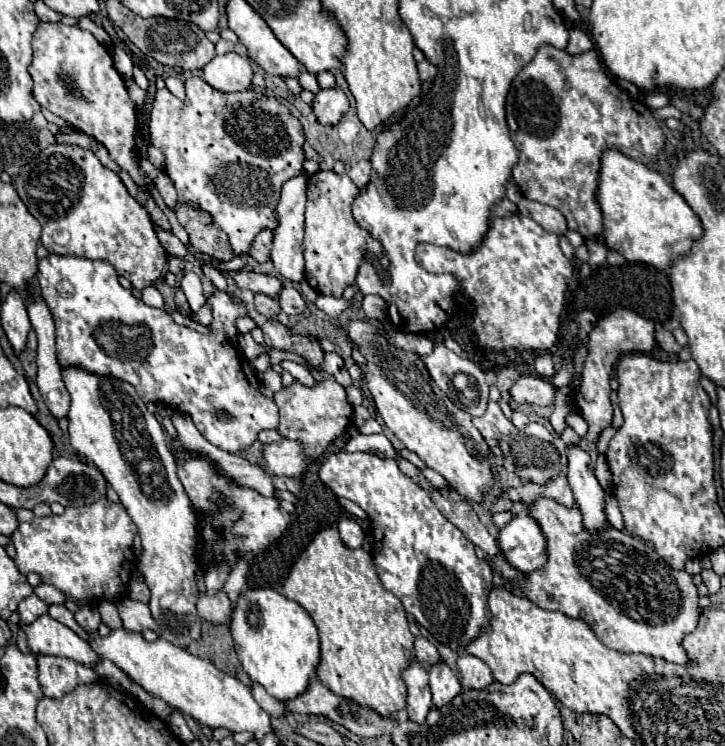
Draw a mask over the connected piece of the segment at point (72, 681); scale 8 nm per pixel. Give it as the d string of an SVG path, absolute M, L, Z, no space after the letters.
M37 655L37 679L45 697L61 699L77 685L97 681L97 675L91 667L83 667L73 659Z

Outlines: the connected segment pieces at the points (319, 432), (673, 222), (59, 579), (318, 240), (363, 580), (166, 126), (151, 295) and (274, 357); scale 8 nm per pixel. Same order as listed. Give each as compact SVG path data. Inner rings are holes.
M319 379L313 387L293 381L289 387L275 393L273 401L279 407L277 431L285 439L299 439L299 443L303 443L303 455L311 455L311 459L321 457L323 451L347 429L353 413L353 407L345 397L345 387L335 379Z
M607 149L601 155L597 203L603 213L607 247L621 253L627 261L647 263L657 269L665 269L673 259L683 257L703 231L685 199L657 171L615 149Z
M103 495L91 505L83 507L67 507L63 515L49 515L49 517L35 517L33 511L17 509L15 515L19 517L19 527L11 535L11 541L17 549L15 563L21 573L39 573L43 583L51 583L61 589L67 599L85 599L93 597L93 601L117 601L129 583L129 573L135 569L135 553L133 553L133 539L137 535L135 523L127 517L127 511L121 503L113 503Z
M317 171L307 179L305 239L301 249L305 255L305 279L317 293L341 297L345 287L355 281L363 249L369 249L379 263L385 263L381 259L381 245L371 239L351 215L355 195L359 195L359 191L345 173L337 175L333 171Z
M325 527L311 539L307 549L291 568L293 569L283 585L283 595L297 601L311 615L319 629L321 659L317 667L317 677L321 679L321 683L341 697L375 709L383 717L389 717L391 713L403 709L407 689L401 679L401 671L415 657L413 635L407 625L403 603L381 585L375 573L373 555L363 547L349 549L341 541L337 527Z
M191 77L185 81L187 99L179 101L167 89L155 93L151 119L149 119L149 139L159 147L165 157L165 173L175 183L179 201L189 201L213 215L213 221L229 235L235 255L249 251L253 237L261 229L275 229L275 205L279 201L281 185L295 175L303 175L303 131L297 117L273 97L263 97L253 89L243 93L221 93L205 83L201 77Z
M151 285L151 287L145 287L143 289L143 301L149 305L149 307L157 307L157 309L165 309L165 301L161 297L161 293Z
M269 348L267 351L269 351L269 357L272 364L280 364L283 360L291 360L295 361L295 363L299 363L299 365L307 365L307 361L303 359L303 355L295 355L293 352L277 350L274 348Z

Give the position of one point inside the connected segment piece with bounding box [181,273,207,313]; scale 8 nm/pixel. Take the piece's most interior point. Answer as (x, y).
(191, 287)

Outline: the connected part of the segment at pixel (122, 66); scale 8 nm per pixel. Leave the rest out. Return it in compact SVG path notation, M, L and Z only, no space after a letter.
M113 49L113 51L111 51L111 57L113 57L113 61L115 61L117 71L119 71L125 79L131 79L131 77L133 77L133 59L131 59L131 55L127 55L123 49Z

